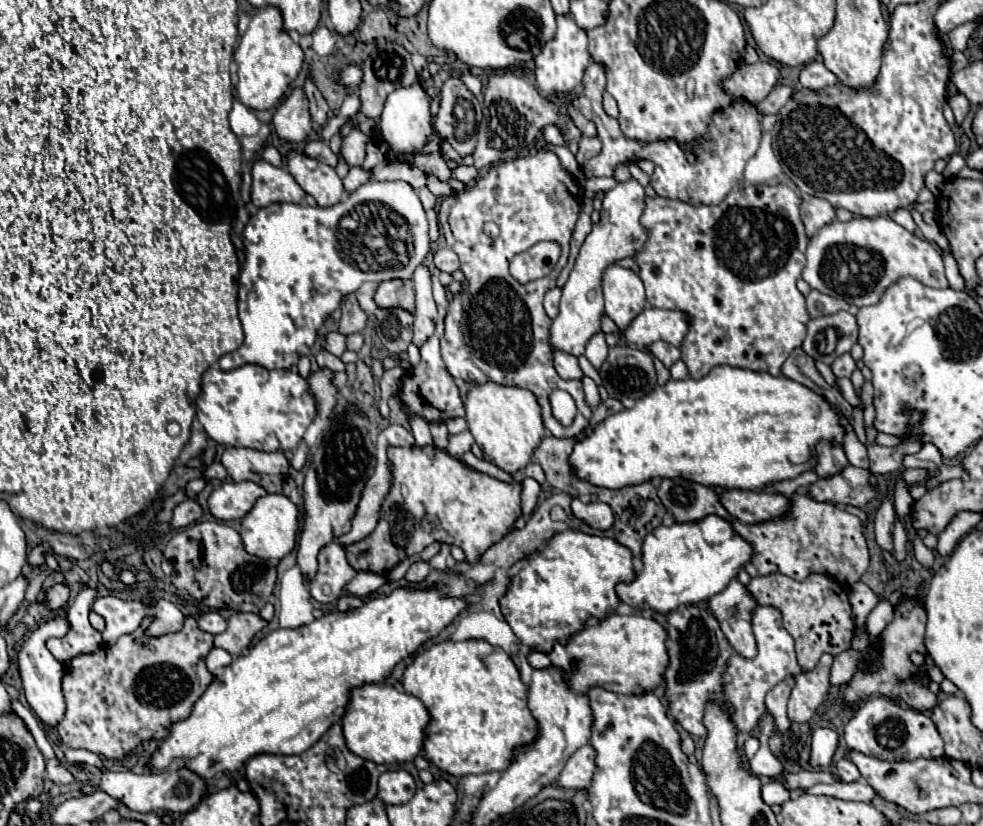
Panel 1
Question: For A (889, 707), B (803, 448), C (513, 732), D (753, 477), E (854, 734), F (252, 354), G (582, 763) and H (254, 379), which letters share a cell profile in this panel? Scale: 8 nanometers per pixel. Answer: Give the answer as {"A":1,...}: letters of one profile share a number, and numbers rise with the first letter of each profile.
{"A":1,"B":2,"C":3,"D":2,"E":1,"F":4,"G":5,"H":6}

